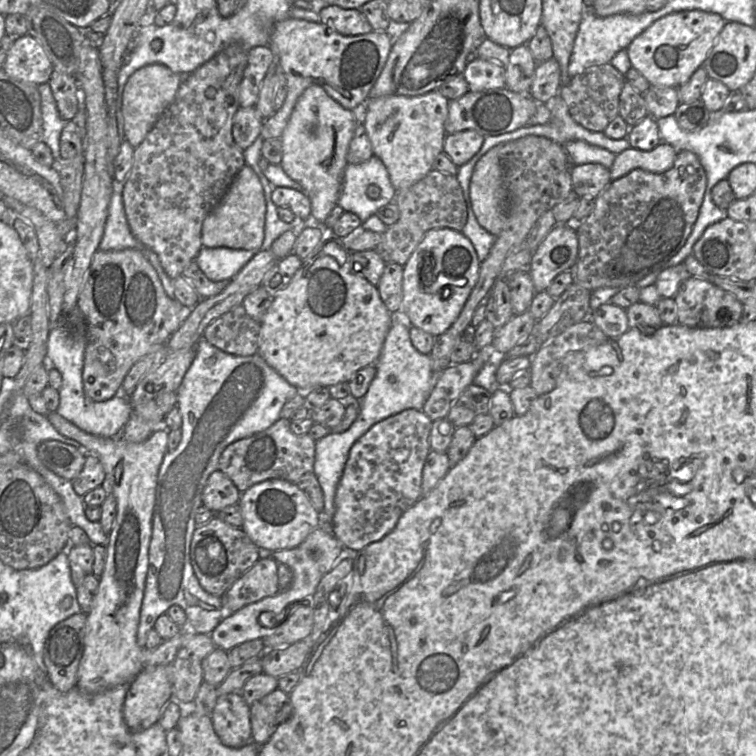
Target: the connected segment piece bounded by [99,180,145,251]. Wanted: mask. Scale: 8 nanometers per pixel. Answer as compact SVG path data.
M113 180L113 192L108 206L103 235L99 243L99 250L135 249L143 251L145 247L133 236L127 222L122 198L122 186L123 183L115 183Z

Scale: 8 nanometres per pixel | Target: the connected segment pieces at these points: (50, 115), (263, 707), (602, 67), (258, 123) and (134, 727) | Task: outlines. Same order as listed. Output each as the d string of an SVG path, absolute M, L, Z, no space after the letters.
M49 83L40 84L37 88L41 97L42 140L50 148L54 161L58 162L61 158L60 136L67 121L59 114Z
M277 688L249 706L252 743L263 746L269 741L281 724L277 723L277 714L289 701L289 694Z
M611 63L594 65L570 78L559 93L566 103L572 118L586 129L603 132L609 123L619 115L620 94L626 78Z
M255 106L238 108L233 117L232 135L242 151L251 146L260 136L264 121Z
M168 666L146 668L130 683L123 705L123 719L132 733L142 732L158 723L163 709L171 700Z

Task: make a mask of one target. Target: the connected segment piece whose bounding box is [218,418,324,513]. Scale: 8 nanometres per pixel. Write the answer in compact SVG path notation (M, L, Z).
M280 418L268 429L228 445L220 456L218 470L226 474L241 493L245 492L251 486L265 480L286 480L299 487L299 489L304 492L313 508L321 513L324 509L324 498L321 486L314 473L315 443L316 441L308 434L294 434L290 430L290 420Z

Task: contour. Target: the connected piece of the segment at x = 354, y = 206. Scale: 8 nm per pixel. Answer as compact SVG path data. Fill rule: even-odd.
M376 156L362 164L348 164L342 176L338 206L346 212L356 214L362 222L394 201L397 191L393 187L387 168ZM370 185L381 189L378 199L370 199L366 192Z

